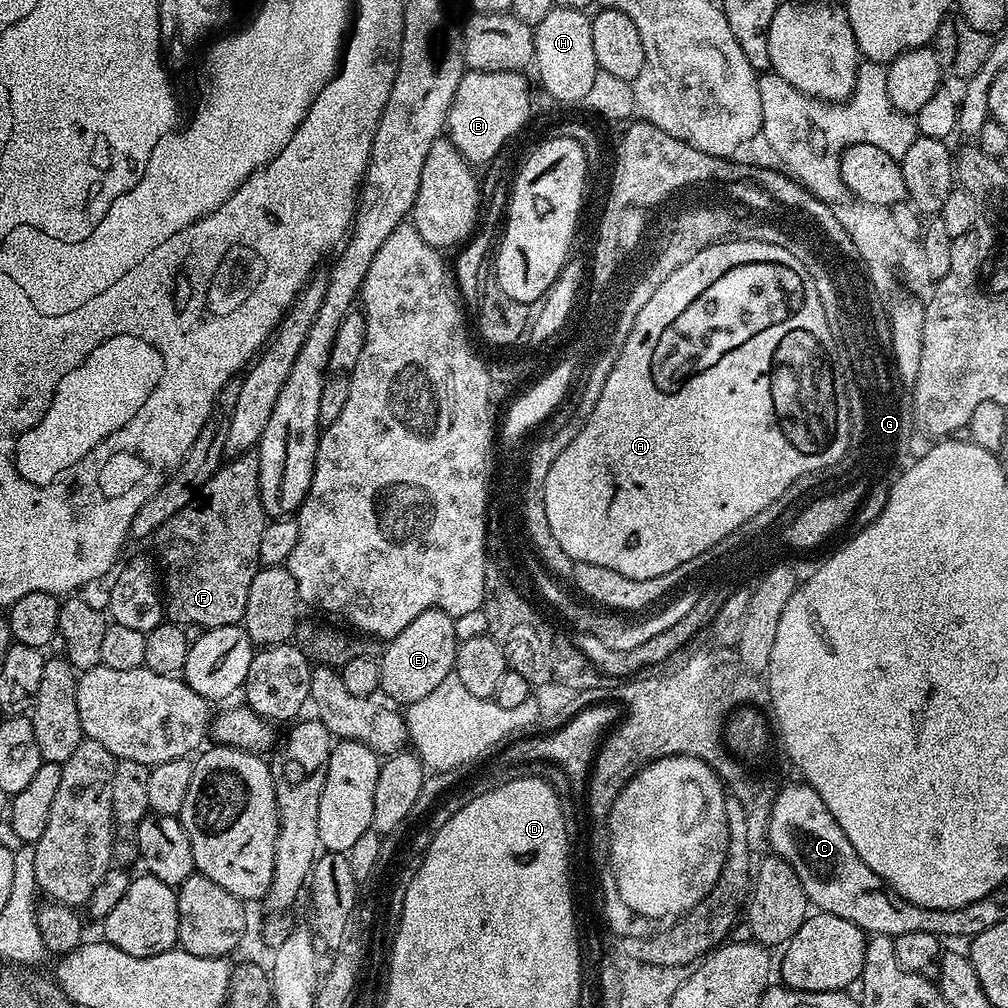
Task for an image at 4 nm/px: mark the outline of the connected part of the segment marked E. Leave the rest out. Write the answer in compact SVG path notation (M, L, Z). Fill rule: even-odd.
M431 608L418 614L418 618L414 618L414 622L406 626L406 630L402 630L402 634L387 641L379 657L380 692L388 695L389 701L397 700L401 706L426 698L426 694L430 694L430 690L434 690L438 682L453 675L457 643L456 622L453 617L446 615L440 608Z

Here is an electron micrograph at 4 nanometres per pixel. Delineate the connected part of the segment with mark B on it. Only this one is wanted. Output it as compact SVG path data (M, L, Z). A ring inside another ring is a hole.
M520 70L506 72L473 72L465 71L458 90L454 90L454 102L448 111L446 125L447 139L451 140L457 150L473 166L488 166L500 152L505 151L506 143L511 136L516 136L524 128L528 115L532 112L532 92L528 89L528 80Z

